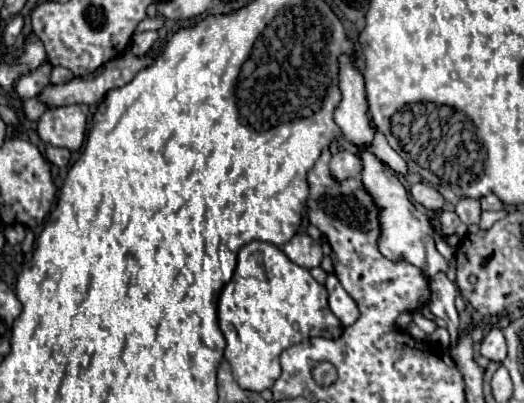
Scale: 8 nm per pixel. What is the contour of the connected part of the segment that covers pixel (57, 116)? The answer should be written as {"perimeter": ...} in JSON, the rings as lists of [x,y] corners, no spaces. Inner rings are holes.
{"perimeter":[[[78,104],[48,108],[38,120],[38,136],[46,144],[76,152],[86,138],[86,114]]]}

